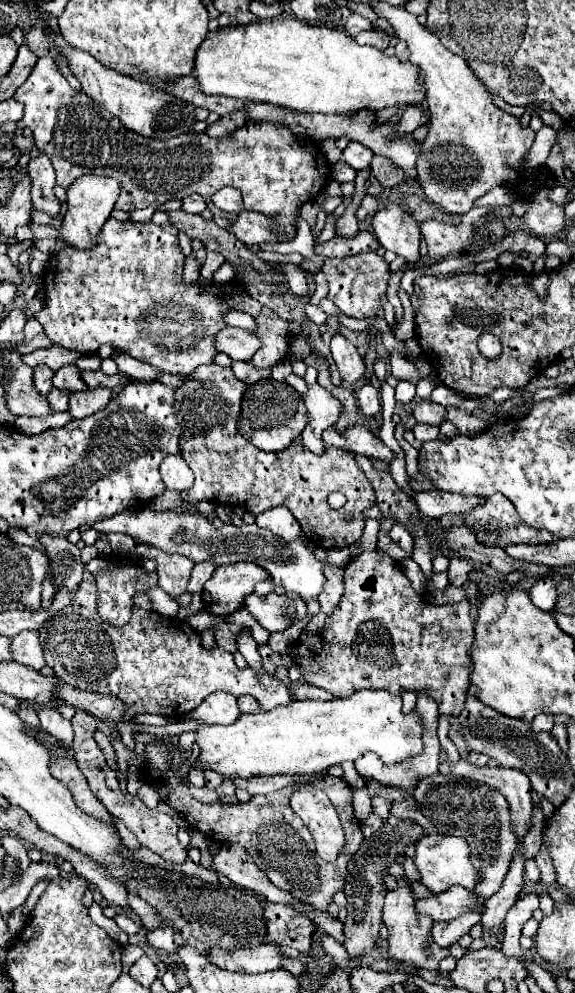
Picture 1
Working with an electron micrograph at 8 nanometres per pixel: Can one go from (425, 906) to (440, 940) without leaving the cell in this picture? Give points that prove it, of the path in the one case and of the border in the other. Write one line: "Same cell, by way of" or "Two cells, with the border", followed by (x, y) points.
Two cells, with the border (434, 923), (452, 922), (453, 920), (459, 918), (459, 916), (462, 916), (466, 913), (471, 913), (472, 911), (479, 911), (480, 913), (482, 913)

